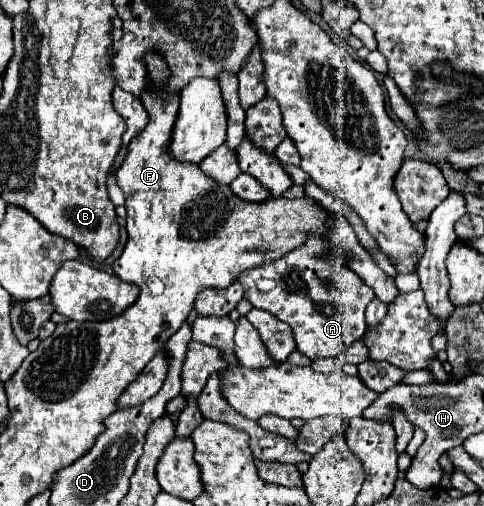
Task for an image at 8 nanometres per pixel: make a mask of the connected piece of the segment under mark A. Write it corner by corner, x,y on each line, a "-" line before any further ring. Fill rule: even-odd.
309,237
305,247
297,247
295,251
277,259
275,263
263,263
263,265
251,267
251,269
247,269
239,275
239,281
245,289
245,299
251,301
253,307
265,309
265,311
273,313
277,319
289,323
291,329
293,329
297,351
303,353
305,357
309,357
311,361
315,361
319,357
341,357
341,355
345,355
347,347
363,337
363,331
367,327
365,307
371,303
371,299
375,299
371,287
367,287
351,269
331,267
327,263
327,259
323,259
323,251
327,251
327,247
331,247
327,241
-
319,269
329,269
329,271
335,273
335,277
331,281
321,281
319,275
317,275

